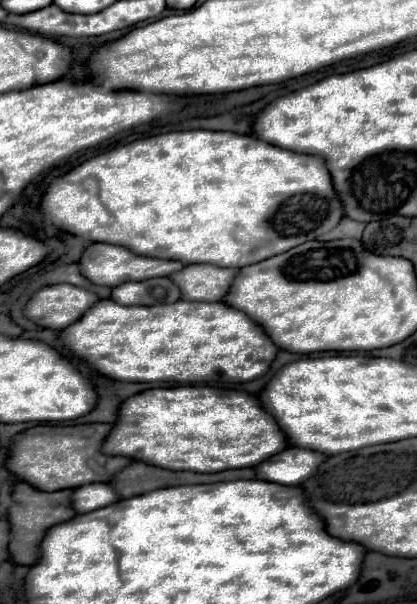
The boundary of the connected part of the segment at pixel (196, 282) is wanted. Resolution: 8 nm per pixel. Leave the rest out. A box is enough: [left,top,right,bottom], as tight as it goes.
[168,264,236,302]

